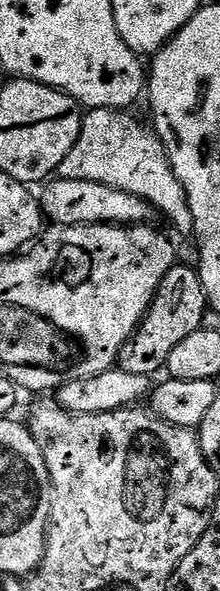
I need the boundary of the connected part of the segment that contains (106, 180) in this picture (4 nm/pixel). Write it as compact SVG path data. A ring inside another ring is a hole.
M90 108L84 113L81 122L81 133L67 158L57 167L56 175L63 180L86 180L99 182L103 186L111 186L115 190L123 190L127 194L135 194L135 198L143 198L150 209L162 212L179 231L188 233L193 226L191 210L187 202L187 194L181 183L175 178L173 167L169 165L169 156L165 153L163 141L148 127L145 128L129 114L111 108Z

